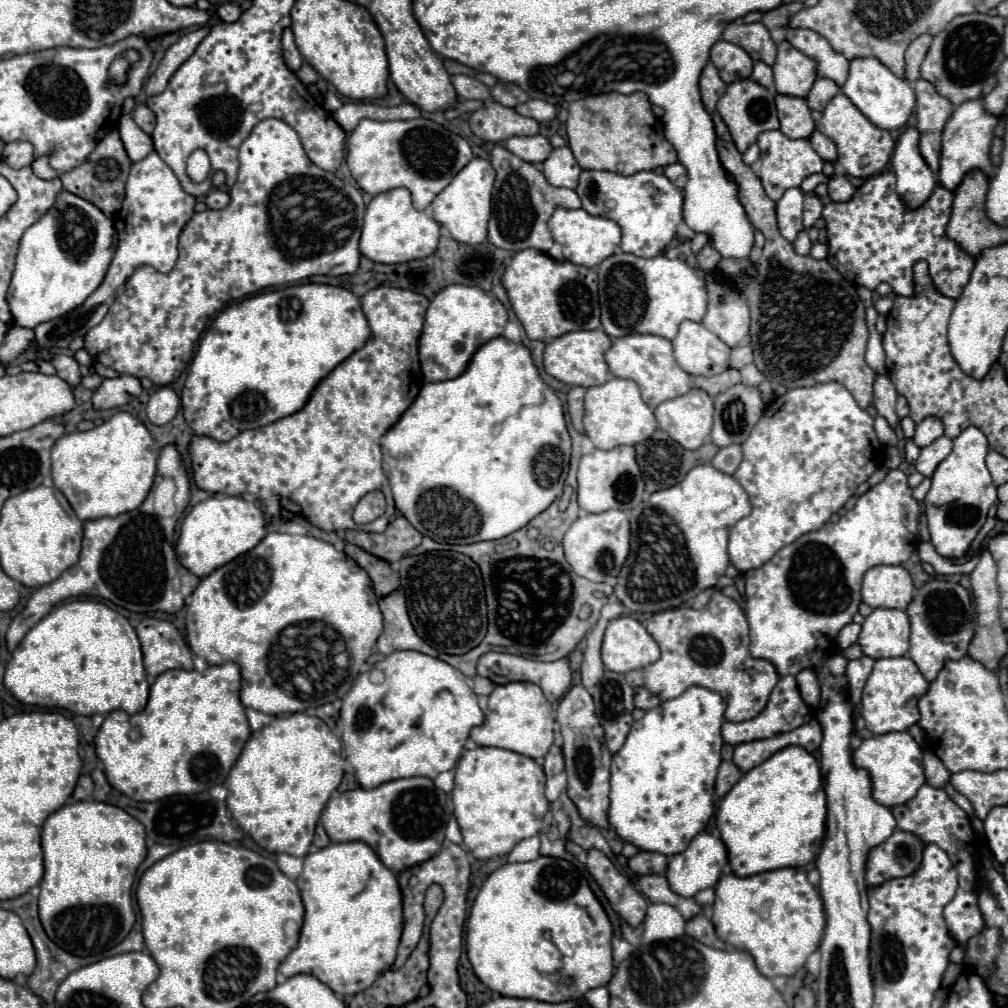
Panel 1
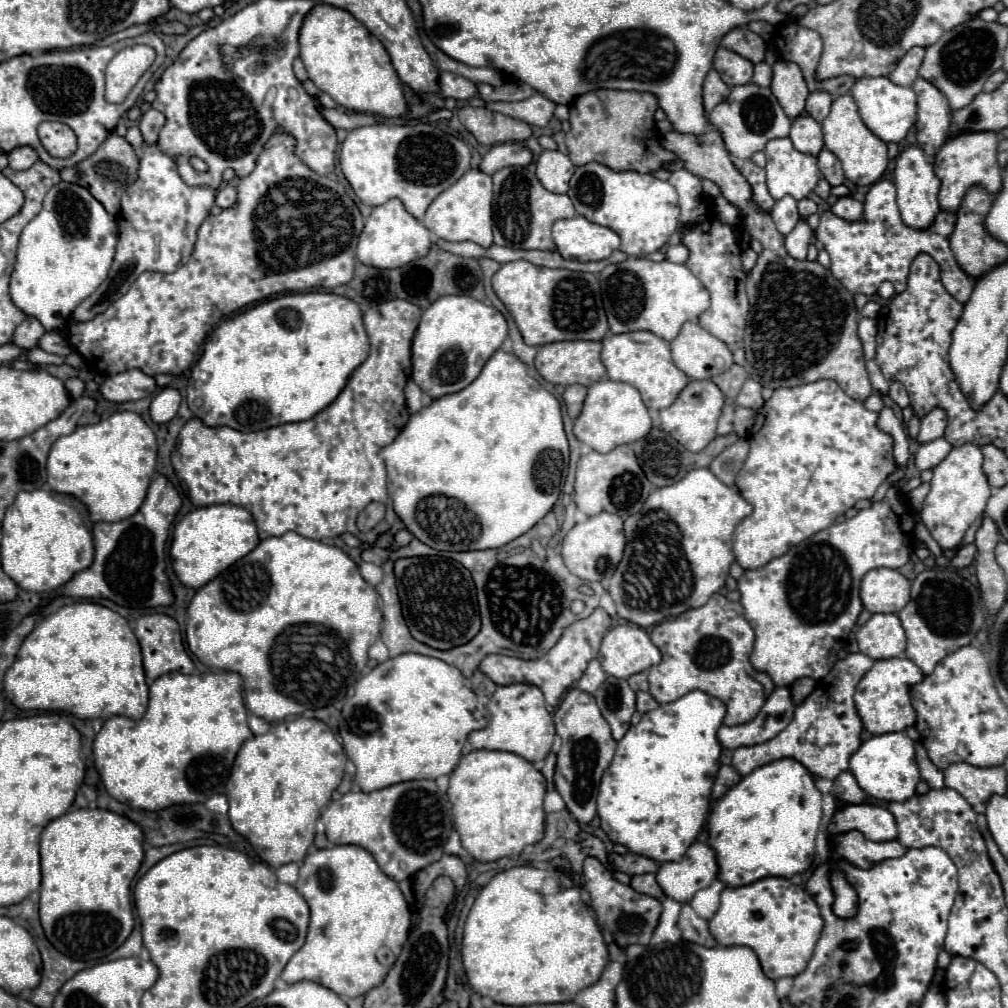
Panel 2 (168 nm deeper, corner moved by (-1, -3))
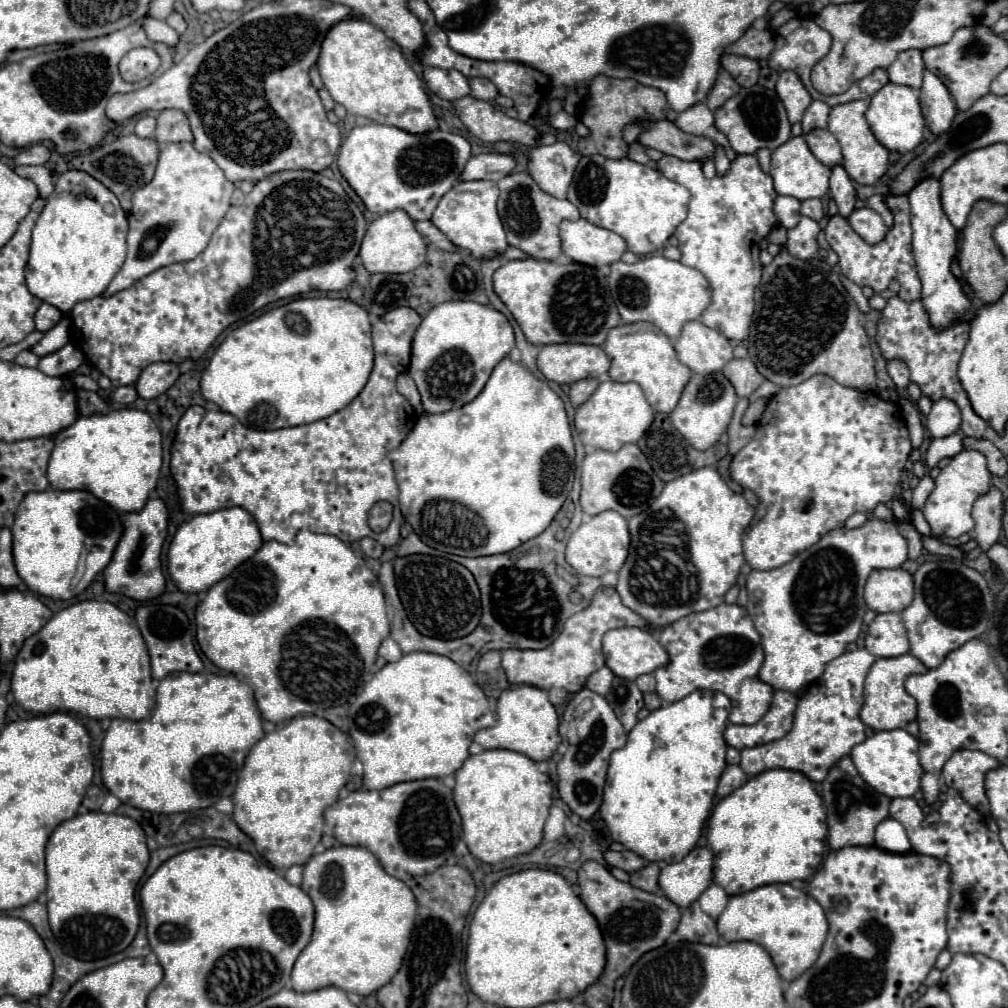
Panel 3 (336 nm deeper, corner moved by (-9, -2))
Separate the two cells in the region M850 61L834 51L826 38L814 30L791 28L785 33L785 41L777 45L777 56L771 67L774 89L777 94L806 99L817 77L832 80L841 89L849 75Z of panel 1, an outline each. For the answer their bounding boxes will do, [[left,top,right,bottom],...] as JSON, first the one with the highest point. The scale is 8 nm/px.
[[785,27,850,89],[771,41,817,99]]

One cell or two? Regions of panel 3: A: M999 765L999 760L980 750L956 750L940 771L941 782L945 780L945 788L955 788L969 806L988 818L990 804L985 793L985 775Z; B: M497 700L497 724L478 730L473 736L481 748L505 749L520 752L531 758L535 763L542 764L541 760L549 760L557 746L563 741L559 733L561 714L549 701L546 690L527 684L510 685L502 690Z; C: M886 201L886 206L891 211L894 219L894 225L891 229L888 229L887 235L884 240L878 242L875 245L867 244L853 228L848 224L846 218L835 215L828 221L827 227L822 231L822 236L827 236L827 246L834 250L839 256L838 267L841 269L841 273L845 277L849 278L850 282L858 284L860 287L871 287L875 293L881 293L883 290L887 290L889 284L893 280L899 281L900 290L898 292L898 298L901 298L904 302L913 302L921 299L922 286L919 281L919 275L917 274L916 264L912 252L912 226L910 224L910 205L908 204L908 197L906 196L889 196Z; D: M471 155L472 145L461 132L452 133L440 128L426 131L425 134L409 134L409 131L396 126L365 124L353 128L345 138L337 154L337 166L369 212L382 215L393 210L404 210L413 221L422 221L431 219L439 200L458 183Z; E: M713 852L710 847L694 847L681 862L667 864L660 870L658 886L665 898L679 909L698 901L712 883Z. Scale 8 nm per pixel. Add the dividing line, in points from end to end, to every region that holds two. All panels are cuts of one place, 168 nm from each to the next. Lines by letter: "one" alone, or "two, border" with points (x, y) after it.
A: one
B: one
C: one
D: one
E: one

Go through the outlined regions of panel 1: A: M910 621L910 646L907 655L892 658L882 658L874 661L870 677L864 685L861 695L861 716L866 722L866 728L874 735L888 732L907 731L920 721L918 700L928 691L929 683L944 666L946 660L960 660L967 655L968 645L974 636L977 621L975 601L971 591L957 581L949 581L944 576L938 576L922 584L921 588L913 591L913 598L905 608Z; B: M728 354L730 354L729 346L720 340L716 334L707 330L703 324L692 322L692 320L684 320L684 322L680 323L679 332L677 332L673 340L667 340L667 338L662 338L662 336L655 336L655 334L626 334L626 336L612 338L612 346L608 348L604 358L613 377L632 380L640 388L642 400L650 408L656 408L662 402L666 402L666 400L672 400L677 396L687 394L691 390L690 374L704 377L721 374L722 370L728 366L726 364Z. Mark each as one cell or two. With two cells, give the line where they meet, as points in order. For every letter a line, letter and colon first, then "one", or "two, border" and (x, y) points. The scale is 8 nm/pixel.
A: two, border (907, 654), (920, 673), (929, 682)
B: two, border (671, 340), (674, 359), (689, 374)

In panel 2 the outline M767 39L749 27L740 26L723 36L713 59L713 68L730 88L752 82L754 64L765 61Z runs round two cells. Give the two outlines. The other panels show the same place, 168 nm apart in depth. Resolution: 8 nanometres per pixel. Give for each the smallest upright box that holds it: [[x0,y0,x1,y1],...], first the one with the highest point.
[[720,26,768,64],[713,47,754,88]]

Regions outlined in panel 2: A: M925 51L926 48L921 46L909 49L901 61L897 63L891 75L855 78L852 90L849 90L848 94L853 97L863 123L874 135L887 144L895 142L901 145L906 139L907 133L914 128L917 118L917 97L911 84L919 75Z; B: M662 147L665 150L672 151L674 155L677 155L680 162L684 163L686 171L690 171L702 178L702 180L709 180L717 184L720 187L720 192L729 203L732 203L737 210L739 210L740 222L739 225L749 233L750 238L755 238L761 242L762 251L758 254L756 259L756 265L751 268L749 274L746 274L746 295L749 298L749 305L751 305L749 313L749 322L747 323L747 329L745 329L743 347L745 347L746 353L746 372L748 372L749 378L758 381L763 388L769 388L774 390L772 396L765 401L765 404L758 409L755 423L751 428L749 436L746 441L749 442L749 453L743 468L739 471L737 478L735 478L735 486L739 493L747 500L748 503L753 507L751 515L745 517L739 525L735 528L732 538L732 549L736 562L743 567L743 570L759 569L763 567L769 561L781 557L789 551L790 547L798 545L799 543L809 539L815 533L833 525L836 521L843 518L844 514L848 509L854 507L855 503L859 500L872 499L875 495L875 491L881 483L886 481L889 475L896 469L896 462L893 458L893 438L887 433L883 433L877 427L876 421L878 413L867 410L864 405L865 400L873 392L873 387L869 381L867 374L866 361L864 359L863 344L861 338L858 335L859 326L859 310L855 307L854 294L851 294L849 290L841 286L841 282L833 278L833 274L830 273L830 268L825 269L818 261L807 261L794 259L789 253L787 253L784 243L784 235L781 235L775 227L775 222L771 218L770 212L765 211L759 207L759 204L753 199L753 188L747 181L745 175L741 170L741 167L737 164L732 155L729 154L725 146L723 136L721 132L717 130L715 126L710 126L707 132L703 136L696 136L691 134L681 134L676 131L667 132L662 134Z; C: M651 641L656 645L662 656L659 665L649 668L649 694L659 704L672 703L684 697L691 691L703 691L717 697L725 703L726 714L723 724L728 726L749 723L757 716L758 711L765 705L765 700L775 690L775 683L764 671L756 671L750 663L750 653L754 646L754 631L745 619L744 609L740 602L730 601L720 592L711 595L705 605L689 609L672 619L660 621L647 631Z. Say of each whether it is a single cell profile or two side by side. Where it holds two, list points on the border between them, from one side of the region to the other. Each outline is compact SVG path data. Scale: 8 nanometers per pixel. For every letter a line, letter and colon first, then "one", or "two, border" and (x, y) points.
A: two, border (887, 76), (898, 84), (910, 86)
B: two, border (774, 390), (780, 387), (792, 387), (824, 378), (833, 380), (851, 397), (863, 402)
C: one

